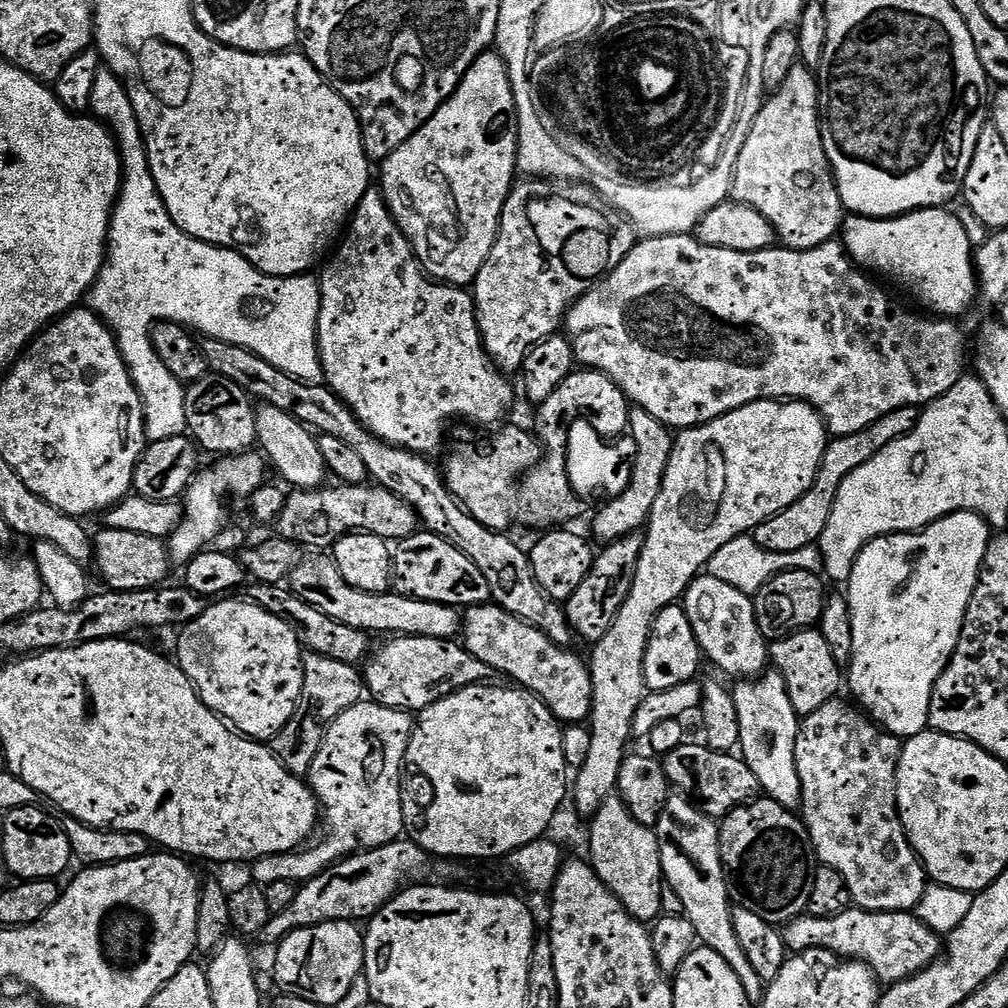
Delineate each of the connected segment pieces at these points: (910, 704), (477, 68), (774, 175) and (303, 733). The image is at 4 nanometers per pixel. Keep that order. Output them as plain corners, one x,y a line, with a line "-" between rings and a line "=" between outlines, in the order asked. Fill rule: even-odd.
955,512
942,517
941,520
936,520
930,526
921,528
918,532
897,532
894,536
879,536
877,540
871,540
852,563
852,573
846,585
846,595
850,606
850,614
852,615
854,642
852,643
852,659
846,665
846,688
847,691
848,688
852,691
853,697
851,696
851,699
884,731
890,732
894,736
907,738
917,736
919,732
923,732
928,728
930,698
934,694
934,686
938,682
938,678
944,673
944,667
948,665
954,650
958,646
958,638
962,634
966,610
970,606
974,586
978,582
978,574
984,561
989,539
990,525
988,521
983,520
973,512
=
495,50
483,52
466,70
466,74
460,79
460,84
452,92
451,98
444,101
440,109
409,140
402,142
402,146
398,146
398,150
390,153
379,165
379,168
378,180
380,176
380,181
378,181
378,187
380,193
384,196
386,206
396,217
400,229
404,231
408,241
412,243
412,249
416,251
416,259
419,260
420,267
432,279
446,284
455,284
457,286
475,285
478,274
494,246
496,235
500,233
500,217
505,215
506,212
504,203
507,202
508,195
512,192
512,179
517,179
518,176
516,171
516,103
514,102
512,87
508,81
508,67
504,65
504,59
502,59
499,52
=
798,62
790,70
790,74
786,74
786,82
782,82
782,86
776,88
765,99
760,113
754,118
754,122
750,126
750,134
738,154
738,162
734,166
734,178
732,179
732,196
739,204
754,206
754,210
758,210
762,214
762,218
770,221
772,228
776,232
777,241
785,248
797,248
797,250
817,248
825,244
826,241
833,239
841,231
846,209
836,185
836,175
832,173
832,164
828,161
826,146
822,142
822,130
820,129
820,86
817,73
813,69
806,68
=
308,652
303,661
304,681
298,706
290,722
286,722
286,726
282,726
282,730
270,741
272,753
284,763
286,770
301,778
307,777
314,758
318,758
318,750
324,744
328,727
343,712
350,710
350,706
361,703
366,696
364,677
357,665
334,662
334,658
313,652

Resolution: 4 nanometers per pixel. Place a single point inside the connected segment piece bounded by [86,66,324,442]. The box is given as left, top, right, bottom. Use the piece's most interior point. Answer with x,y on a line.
152,272

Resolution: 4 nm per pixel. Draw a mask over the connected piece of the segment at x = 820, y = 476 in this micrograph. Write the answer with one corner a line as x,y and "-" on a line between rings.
919,407
899,408
878,418
878,422
874,422
854,434
829,439
828,448
824,451
824,457
816,475
816,481
812,483
810,490
806,490
806,494
802,494
802,498
798,498
798,502
794,502
786,510
782,510
777,516
770,517
754,529
758,546
771,552
793,552
813,547
819,541
822,530
826,530
826,522
830,522
830,510
834,510
834,498
838,494
838,486
850,474
854,474
854,470
858,470
858,466
862,466
862,462
870,462
870,458
874,458
874,454
878,454
878,450
882,450
886,446
890,446
890,442
910,434
910,430
914,430
914,426
918,422
920,413

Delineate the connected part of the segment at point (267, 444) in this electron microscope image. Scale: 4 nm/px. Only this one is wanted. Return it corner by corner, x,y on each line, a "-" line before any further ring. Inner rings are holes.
260,404
256,408
256,444
259,451
266,455
267,463
276,467
277,474
281,476
279,479
285,485
292,484
288,486
293,489
321,487
325,483
324,476
329,475
320,453
319,439
308,425
290,418
290,414
286,414
286,410
278,410
278,406

